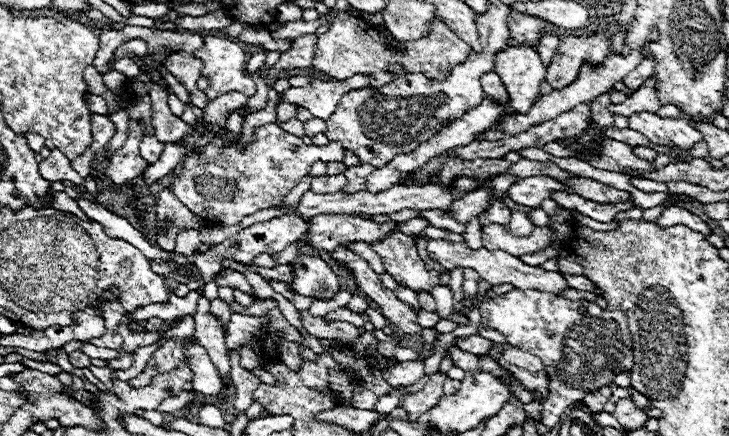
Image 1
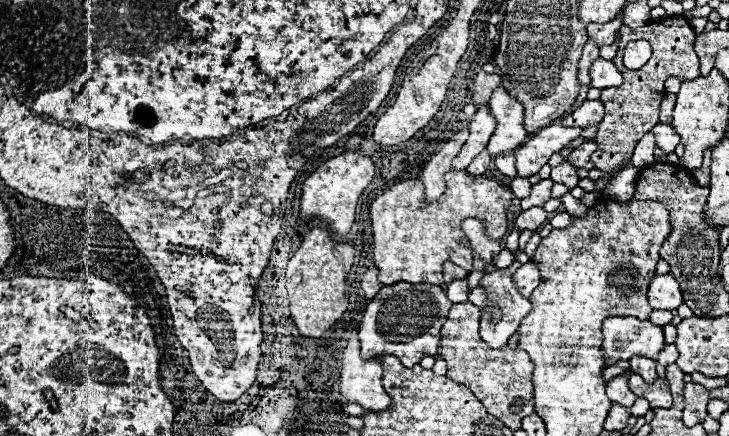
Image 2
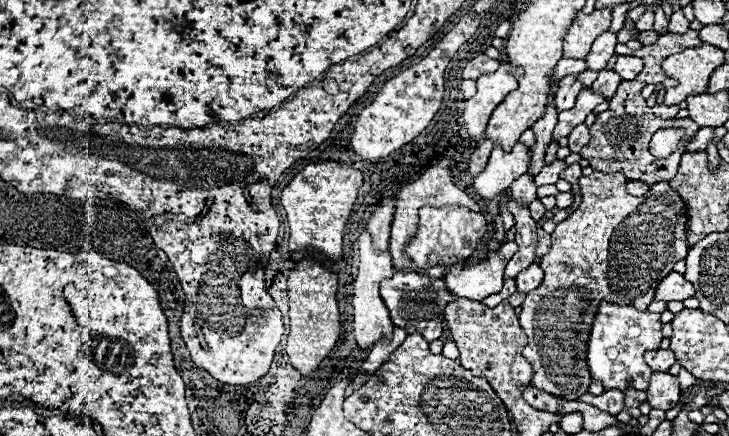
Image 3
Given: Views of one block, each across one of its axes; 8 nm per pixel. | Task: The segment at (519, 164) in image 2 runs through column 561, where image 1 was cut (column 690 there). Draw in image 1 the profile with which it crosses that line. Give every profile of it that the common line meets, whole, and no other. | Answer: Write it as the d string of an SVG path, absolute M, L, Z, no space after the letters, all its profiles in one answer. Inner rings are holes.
M638 112L628 118L628 126L644 134L652 144L676 146L682 152L688 152L696 142L704 140L702 132L692 128L684 118L660 118L650 112Z

